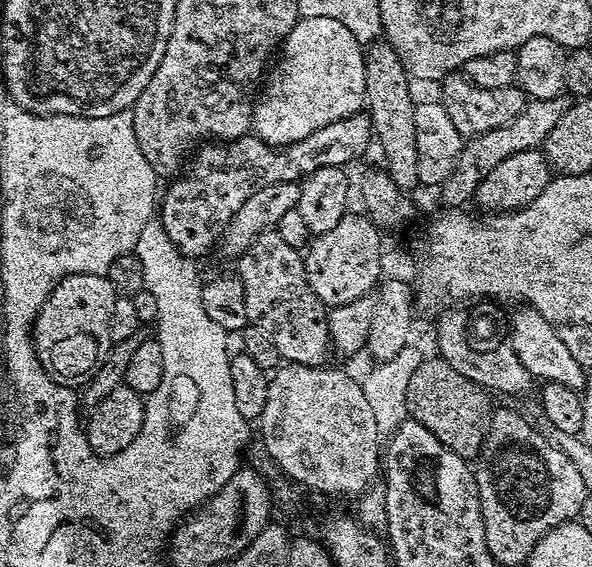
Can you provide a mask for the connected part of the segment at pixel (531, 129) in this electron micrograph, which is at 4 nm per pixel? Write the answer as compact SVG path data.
M558 96L553 101L529 100L521 113L508 125L498 127L494 131L480 133L477 137L471 138L460 150L460 158L451 175L439 186L438 193L448 207L464 207L467 201L471 202L476 196L476 189L502 163L502 159L510 159L510 155L518 155L518 151L527 149L540 149L543 146L546 135L554 131L556 124L562 119L566 108L566 101L563 96Z

